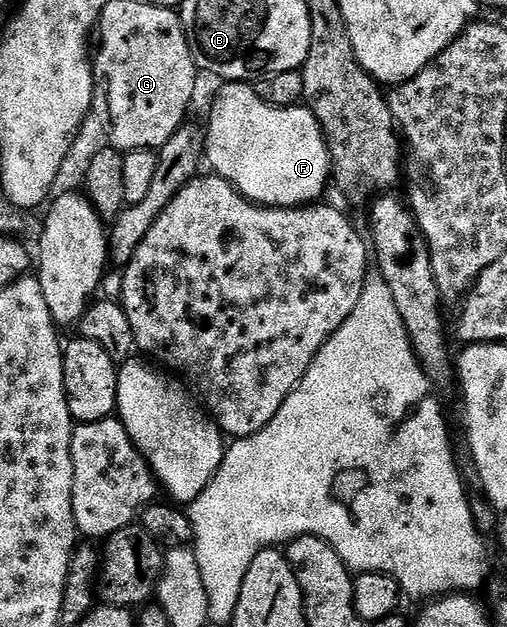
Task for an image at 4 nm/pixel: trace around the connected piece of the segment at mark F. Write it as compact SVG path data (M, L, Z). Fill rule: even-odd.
M224 82L221 87L206 125L206 162L216 169L215 177L224 178L258 206L307 206L323 199L324 185L330 182L328 142L311 110L266 104L248 82Z

